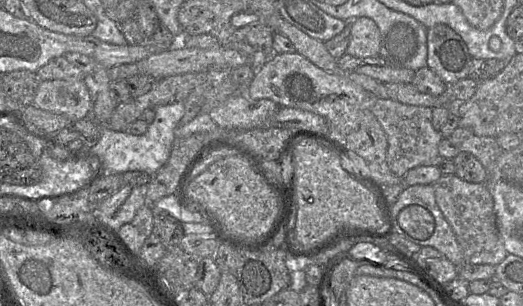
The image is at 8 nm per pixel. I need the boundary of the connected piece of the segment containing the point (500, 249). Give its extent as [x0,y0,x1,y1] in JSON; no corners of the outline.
[434,174,507,266]

